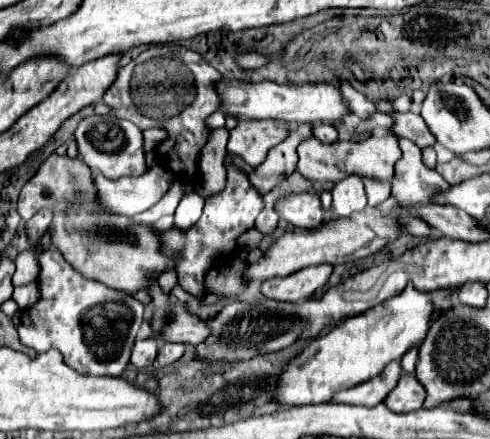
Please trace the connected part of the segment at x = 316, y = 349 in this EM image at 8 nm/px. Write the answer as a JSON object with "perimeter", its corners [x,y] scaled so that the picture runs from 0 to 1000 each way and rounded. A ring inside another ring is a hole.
{"perimeter":[[[833,651],[820,670],[706,724],[694,743],[678,747],[678,756],[637,774],[604,820],[588,825],[567,875],[563,911],[596,925],[657,920],[686,893],[771,856],[788,829],[816,820],[837,793],[853,793],[865,779],[878,743],[931,692],[931,661],[935,656],[898,656],[886,665],[857,665]]]}

